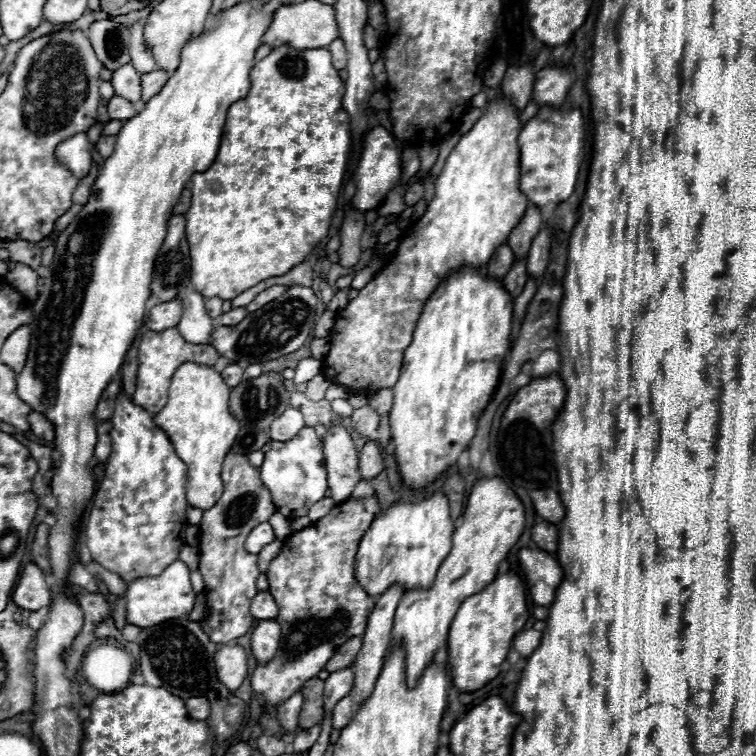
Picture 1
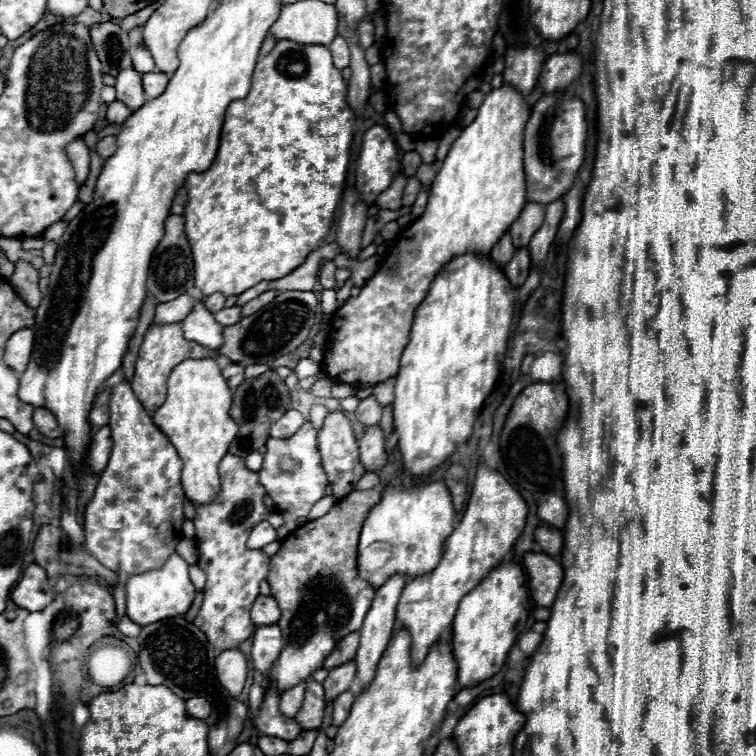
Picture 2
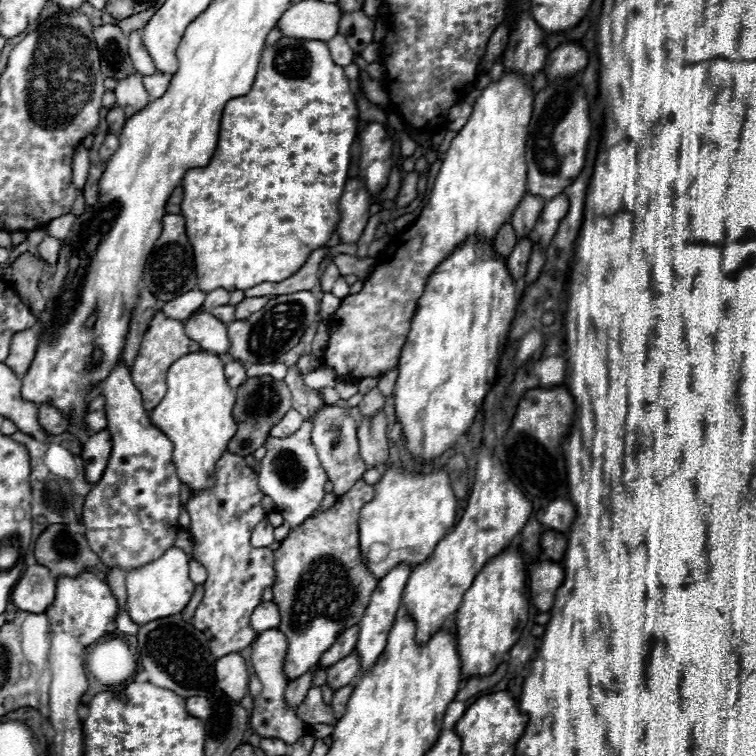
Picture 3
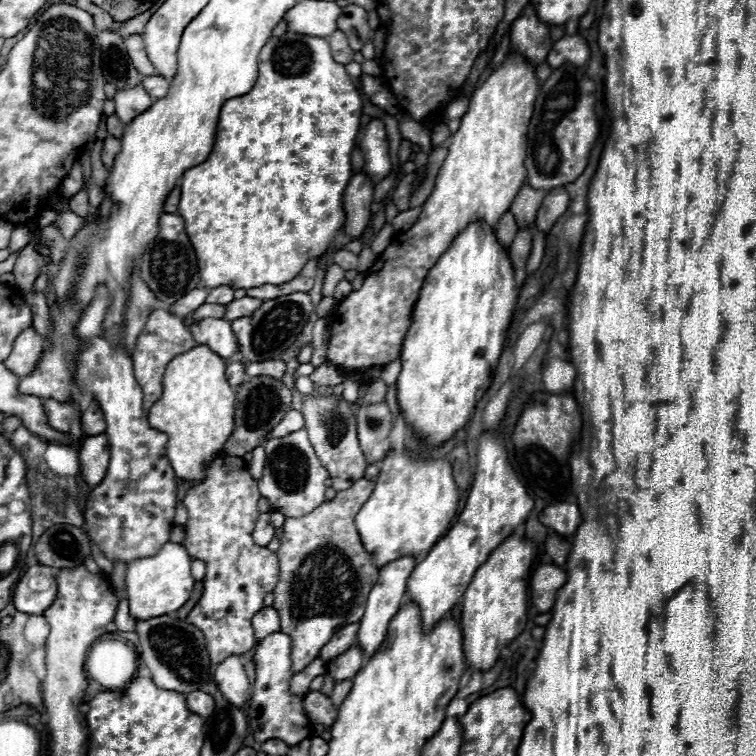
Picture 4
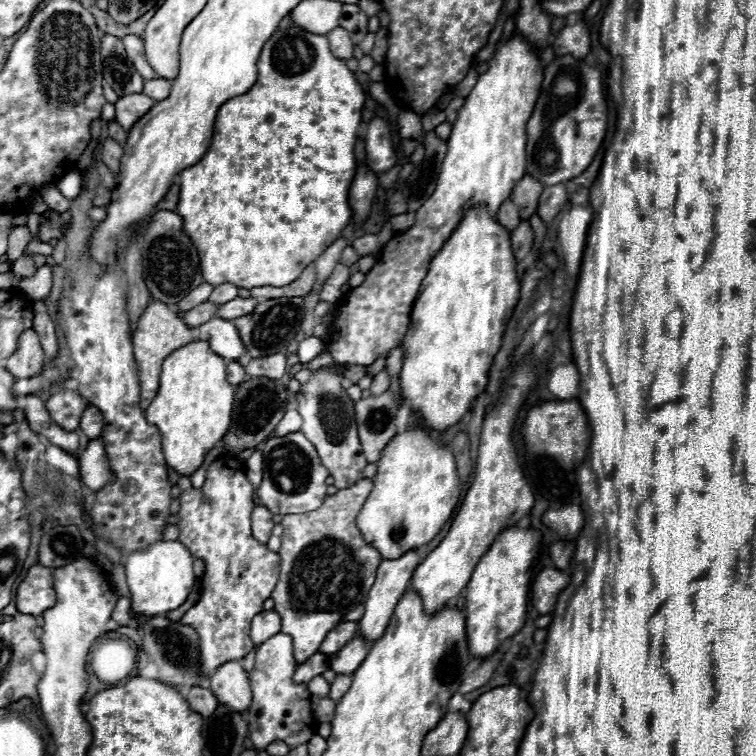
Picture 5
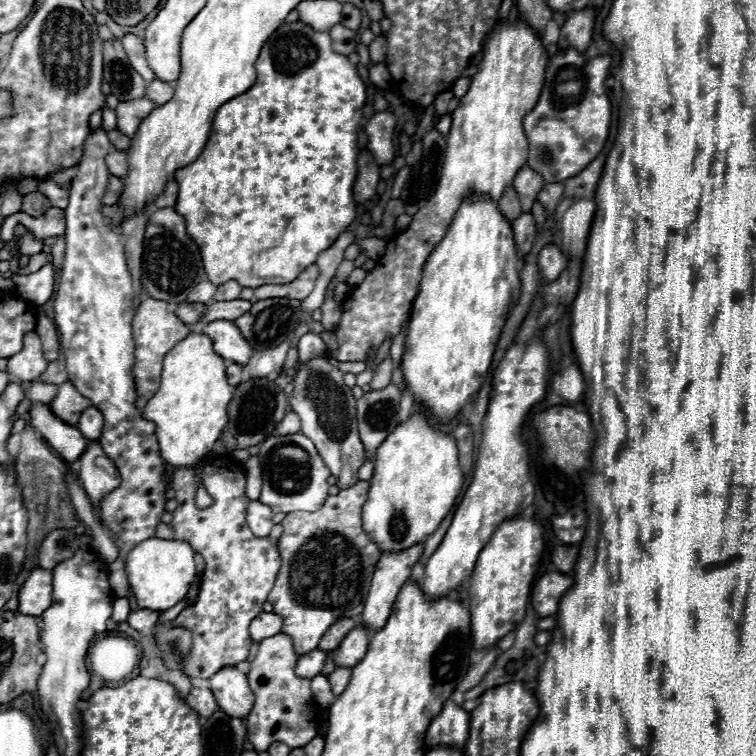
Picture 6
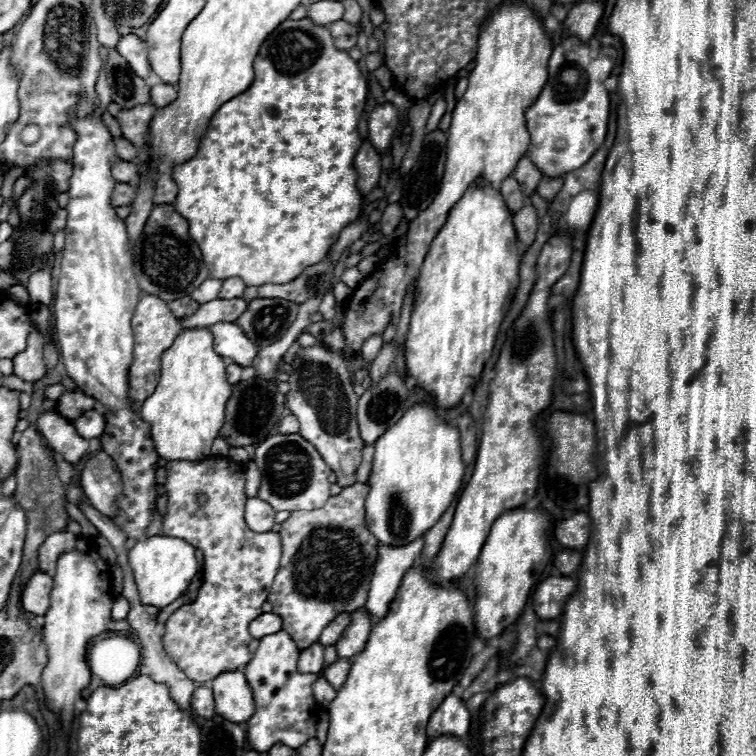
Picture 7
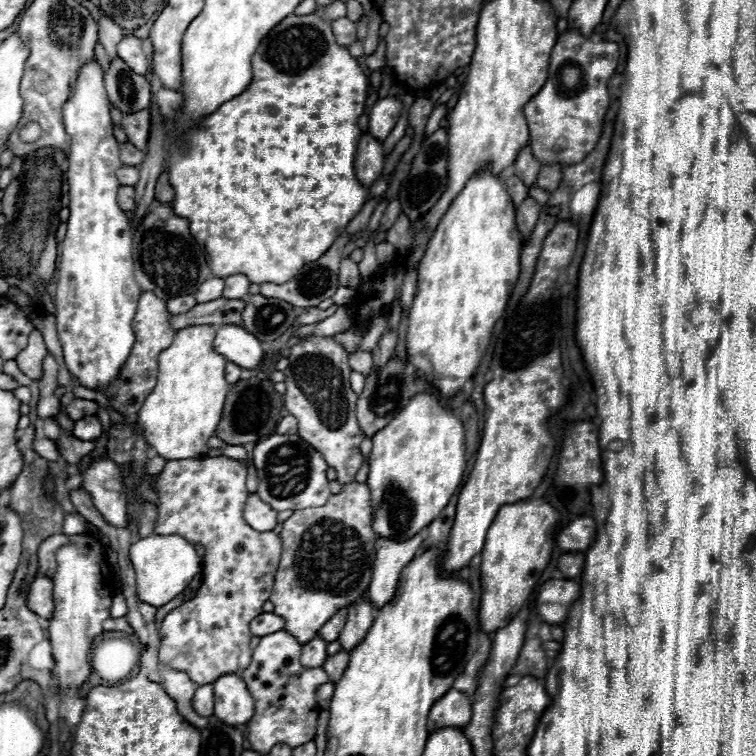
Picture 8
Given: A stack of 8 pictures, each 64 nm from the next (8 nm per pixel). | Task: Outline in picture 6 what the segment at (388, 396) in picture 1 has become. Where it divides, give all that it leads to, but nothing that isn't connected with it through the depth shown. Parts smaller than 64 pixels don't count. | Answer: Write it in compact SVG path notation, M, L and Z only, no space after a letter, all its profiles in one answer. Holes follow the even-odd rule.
M402 330L400 336L396 336L396 338L392 340L392 346L390 346L390 358L392 358L394 368L398 368L400 362L402 362L402 350L404 350L404 338L406 338L404 334L406 334L406 330Z

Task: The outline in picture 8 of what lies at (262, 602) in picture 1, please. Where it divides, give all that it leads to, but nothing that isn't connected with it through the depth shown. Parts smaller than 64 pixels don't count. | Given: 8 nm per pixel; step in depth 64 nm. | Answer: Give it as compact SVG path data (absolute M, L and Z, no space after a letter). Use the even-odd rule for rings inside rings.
M264 612L250 622L250 632L254 636L266 636L284 628L284 620L274 612Z

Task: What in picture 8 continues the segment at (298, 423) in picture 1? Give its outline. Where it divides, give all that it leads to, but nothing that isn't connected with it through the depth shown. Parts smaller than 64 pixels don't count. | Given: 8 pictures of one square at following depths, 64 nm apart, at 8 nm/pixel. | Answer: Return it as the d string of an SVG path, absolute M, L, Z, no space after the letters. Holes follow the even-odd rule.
M286 416L276 426L278 434L298 434L298 420L294 416Z

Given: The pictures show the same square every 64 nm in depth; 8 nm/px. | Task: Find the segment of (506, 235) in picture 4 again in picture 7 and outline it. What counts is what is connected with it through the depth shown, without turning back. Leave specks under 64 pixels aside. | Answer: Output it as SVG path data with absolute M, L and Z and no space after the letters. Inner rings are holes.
M512 176L504 180L504 184L500 188L500 194L502 194L502 200L506 202L506 206L512 214L516 214L524 206L524 196L520 192L520 186L516 184L516 180Z

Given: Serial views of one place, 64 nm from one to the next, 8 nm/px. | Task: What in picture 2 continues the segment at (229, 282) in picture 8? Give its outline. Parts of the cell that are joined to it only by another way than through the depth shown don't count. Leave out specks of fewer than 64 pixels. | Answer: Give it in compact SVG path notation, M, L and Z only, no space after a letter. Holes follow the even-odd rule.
M216 292L216 294L208 296L208 298L204 300L204 304L206 304L206 308L208 308L212 314L216 314L220 308L224 308L224 300L226 300L226 296L222 296L220 292Z

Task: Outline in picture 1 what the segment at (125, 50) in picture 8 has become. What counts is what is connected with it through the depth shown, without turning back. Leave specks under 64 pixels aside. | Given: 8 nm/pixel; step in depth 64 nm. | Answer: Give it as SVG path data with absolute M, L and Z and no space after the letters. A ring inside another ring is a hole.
M136 22L130 28L130 56L132 56L134 68L140 74L152 72L156 68L156 62L152 58L152 50L144 42L144 34L142 34L142 24L140 22Z

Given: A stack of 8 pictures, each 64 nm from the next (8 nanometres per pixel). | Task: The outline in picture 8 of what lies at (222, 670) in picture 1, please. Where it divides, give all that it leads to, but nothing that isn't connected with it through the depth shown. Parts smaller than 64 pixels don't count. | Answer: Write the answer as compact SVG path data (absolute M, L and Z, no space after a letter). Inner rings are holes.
M224 674L214 684L214 716L224 724L246 724L254 714L254 700L238 674Z

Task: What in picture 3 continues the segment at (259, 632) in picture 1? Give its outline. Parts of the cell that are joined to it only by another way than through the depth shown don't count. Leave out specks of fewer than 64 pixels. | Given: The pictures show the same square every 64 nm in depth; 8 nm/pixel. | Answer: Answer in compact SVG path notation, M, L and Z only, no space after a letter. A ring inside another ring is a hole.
M270 628L270 630L260 632L256 636L256 640L252 642L252 666L254 666L256 676L262 682L262 692L254 702L254 708L250 714L250 724L260 738L276 736L276 738L284 740L286 744L294 744L296 740L300 740L300 736L308 734L308 726L302 720L298 720L296 712L290 710L284 702L284 690L286 690L288 680L284 680L282 666L284 666L286 648L288 648L288 642L278 628Z

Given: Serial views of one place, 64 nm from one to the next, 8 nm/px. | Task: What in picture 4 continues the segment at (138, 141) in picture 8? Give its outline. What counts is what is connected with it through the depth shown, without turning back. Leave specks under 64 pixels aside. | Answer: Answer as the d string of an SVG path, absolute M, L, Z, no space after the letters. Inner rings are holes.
M138 84L134 88L118 90L114 96L114 102L116 102L116 114L120 116L120 120L124 120L124 124L128 124L138 114L148 110L152 106L154 98L148 96L148 92Z

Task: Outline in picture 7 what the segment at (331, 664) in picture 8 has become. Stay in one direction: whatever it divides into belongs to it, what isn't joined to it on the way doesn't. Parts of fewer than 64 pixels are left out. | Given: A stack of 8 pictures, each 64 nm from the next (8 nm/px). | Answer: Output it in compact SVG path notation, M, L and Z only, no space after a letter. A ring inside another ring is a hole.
M336 660L332 666L328 666L322 672L322 676L334 686L334 690L340 690L348 678L348 672L350 672L350 662L348 660Z

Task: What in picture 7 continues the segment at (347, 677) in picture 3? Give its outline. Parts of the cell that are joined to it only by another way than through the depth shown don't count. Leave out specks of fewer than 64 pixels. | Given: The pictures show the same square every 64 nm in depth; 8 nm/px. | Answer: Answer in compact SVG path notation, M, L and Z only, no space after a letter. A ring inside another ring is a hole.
M364 610L352 612L352 624L344 630L344 636L336 642L338 658L352 660L352 656L360 654L368 642L372 630L372 620Z

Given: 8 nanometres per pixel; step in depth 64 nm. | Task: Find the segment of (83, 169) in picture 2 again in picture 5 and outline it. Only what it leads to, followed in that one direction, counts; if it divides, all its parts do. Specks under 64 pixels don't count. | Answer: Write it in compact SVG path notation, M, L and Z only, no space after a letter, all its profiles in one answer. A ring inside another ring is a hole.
M72 170L70 174L62 176L60 182L56 182L56 188L70 200L74 200L80 194L80 184L82 184L82 176L78 170Z

